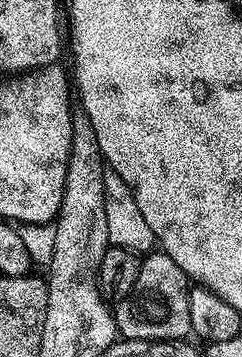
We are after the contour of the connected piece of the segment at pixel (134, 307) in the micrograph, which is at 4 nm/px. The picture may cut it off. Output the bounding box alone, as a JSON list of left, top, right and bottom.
[115,251,192,341]

